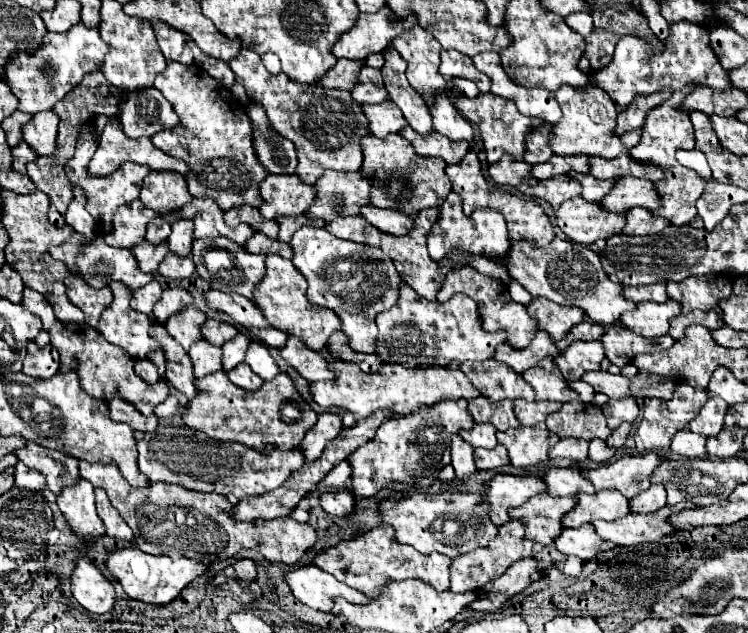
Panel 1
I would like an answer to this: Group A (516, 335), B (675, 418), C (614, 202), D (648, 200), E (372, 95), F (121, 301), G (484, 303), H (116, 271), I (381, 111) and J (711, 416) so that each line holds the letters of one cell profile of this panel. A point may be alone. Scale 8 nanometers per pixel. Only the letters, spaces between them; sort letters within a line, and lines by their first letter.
A G
B
C D
E
F
H
I
J

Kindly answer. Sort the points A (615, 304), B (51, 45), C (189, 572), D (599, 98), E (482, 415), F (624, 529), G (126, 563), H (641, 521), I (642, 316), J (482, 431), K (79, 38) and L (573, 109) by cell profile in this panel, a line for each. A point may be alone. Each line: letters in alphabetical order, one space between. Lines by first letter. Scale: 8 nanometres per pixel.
A
B K
C G
D L
E
F H
I
J

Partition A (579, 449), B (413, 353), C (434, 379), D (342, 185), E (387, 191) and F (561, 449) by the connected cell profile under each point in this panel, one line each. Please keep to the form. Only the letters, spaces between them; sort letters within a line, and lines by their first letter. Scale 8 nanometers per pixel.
A F
B
C
D
E

